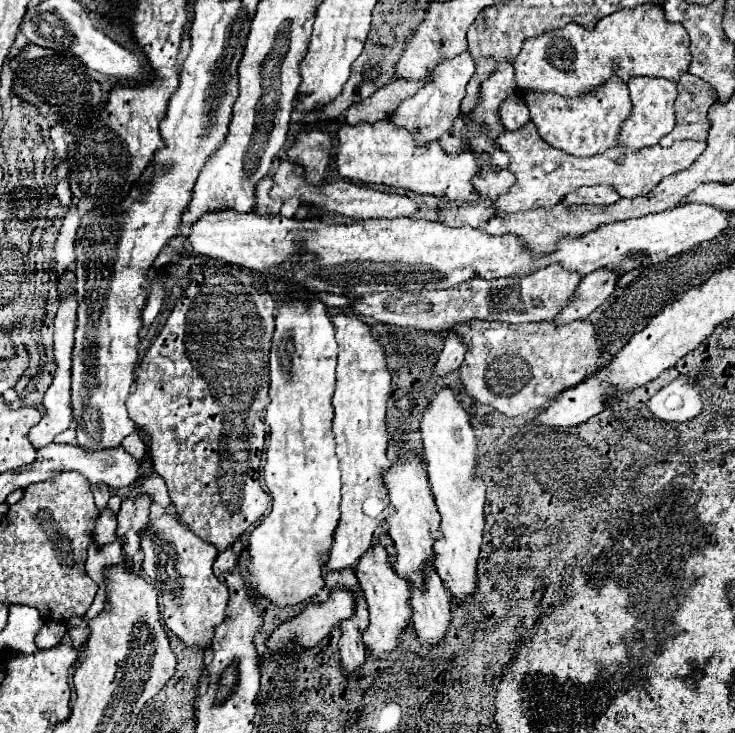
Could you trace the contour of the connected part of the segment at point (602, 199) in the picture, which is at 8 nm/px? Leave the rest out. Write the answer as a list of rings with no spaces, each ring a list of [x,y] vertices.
[[[584,186],[572,194],[568,194],[568,198],[564,198],[570,204],[600,204],[600,206],[608,206],[614,204],[616,200],[620,200],[620,196],[616,192],[610,192],[608,186]]]

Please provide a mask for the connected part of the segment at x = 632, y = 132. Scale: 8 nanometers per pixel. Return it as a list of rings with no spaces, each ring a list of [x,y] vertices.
[[[630,78],[628,90],[632,98],[632,114],[624,122],[618,144],[628,146],[632,150],[640,150],[644,146],[654,146],[658,140],[674,128],[674,100],[676,100],[676,82],[666,78]]]

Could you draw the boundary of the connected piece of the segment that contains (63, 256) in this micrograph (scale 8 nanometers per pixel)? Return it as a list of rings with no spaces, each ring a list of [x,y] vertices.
[[[72,198],[72,204],[66,210],[66,218],[64,218],[64,224],[60,228],[60,236],[55,243],[56,266],[54,268],[58,274],[62,274],[64,270],[74,270],[76,230],[80,224],[80,214],[78,214],[76,202],[78,200]]]

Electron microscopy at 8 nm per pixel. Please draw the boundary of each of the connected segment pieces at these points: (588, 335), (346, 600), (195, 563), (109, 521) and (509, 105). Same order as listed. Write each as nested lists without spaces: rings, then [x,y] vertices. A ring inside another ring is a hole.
[[[472,320],[456,324],[454,330],[468,346],[460,366],[460,380],[468,394],[506,416],[520,416],[528,410],[544,408],[556,394],[584,382],[598,366],[600,342],[594,338],[592,324],[582,320],[564,326],[554,326],[552,322],[512,326]]]
[[[334,590],[326,602],[308,604],[302,614],[288,620],[272,632],[268,648],[276,652],[286,642],[296,640],[302,646],[316,646],[330,630],[354,612],[354,596],[346,590]]]
[[[164,514],[150,520],[144,538],[140,538],[144,550],[144,570],[156,584],[162,600],[162,618],[184,644],[196,644],[206,648],[214,636],[214,628],[224,622],[224,610],[228,604],[228,588],[214,576],[212,564],[218,556],[216,546],[198,538],[178,516]]]
[[[108,508],[98,516],[94,528],[94,540],[98,544],[110,544],[116,540],[116,516]]]
[[[516,92],[504,100],[504,106],[500,106],[500,120],[504,122],[506,130],[516,130],[530,120],[528,108]]]

